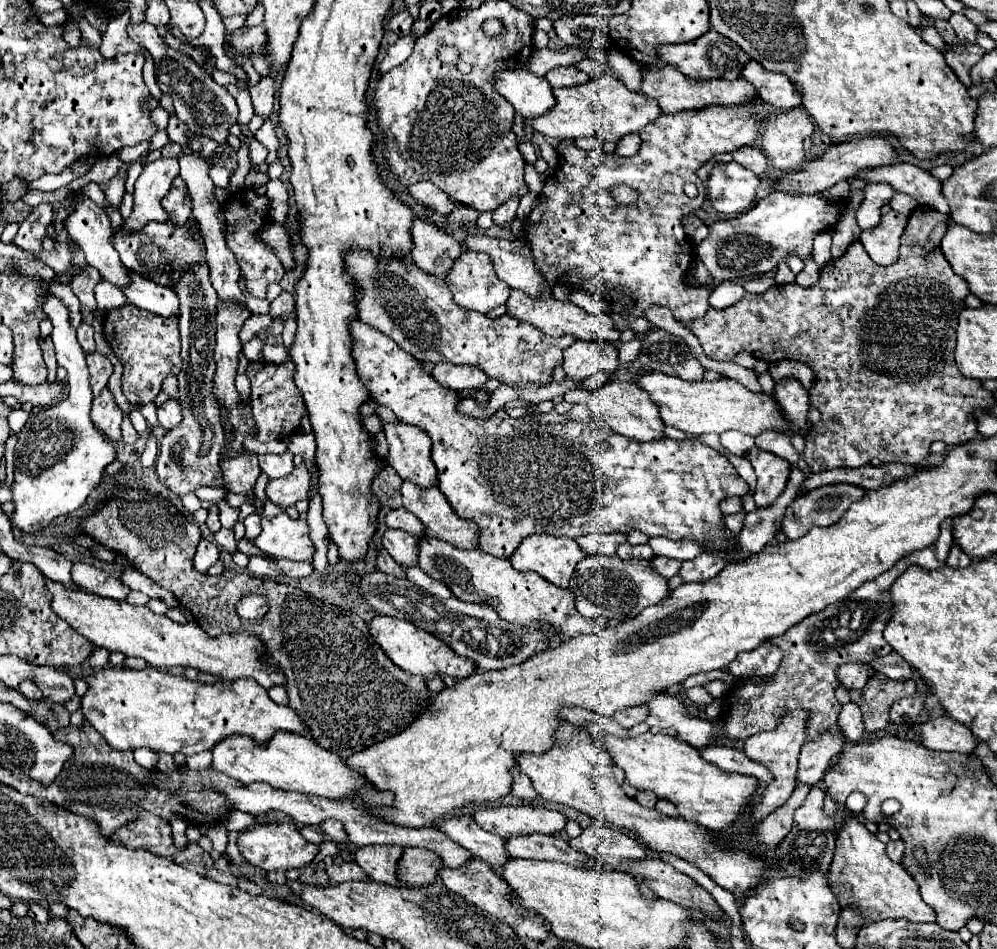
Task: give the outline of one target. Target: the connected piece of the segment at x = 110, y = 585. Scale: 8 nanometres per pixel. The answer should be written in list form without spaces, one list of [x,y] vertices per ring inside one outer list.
[[[74,562],[72,580],[76,586],[80,586],[92,594],[114,598],[114,600],[124,600],[130,592],[130,588],[126,588],[116,576],[106,574],[104,570],[96,568],[88,562]]]

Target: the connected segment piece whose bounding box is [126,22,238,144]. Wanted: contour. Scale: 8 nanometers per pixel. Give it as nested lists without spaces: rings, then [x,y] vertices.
[[[148,22],[128,24],[126,30],[128,30],[128,36],[136,44],[140,44],[144,50],[148,50],[152,54],[156,82],[164,94],[172,96],[174,112],[188,126],[188,130],[192,134],[204,134],[204,136],[214,138],[216,142],[224,144],[226,136],[228,136],[228,128],[232,124],[236,124],[236,118],[238,118],[238,106],[236,106],[234,98],[228,94],[228,90],[224,86],[218,86],[212,80],[212,76],[208,76],[206,68],[198,66],[194,60],[190,60],[190,56],[186,56],[178,50],[174,52],[162,40],[162,36],[156,32],[156,28],[152,24],[148,24]]]

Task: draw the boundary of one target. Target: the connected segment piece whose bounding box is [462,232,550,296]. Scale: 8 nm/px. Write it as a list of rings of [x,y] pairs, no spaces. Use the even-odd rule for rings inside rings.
[[[464,232],[462,238],[462,248],[464,250],[474,250],[474,252],[484,252],[490,256],[494,272],[500,276],[500,280],[504,280],[510,288],[518,288],[530,296],[542,296],[544,292],[550,292],[548,282],[542,278],[542,274],[536,270],[534,262],[532,262],[532,252],[530,246],[526,244],[526,240],[498,240],[498,238],[490,238],[486,234],[470,234]]]

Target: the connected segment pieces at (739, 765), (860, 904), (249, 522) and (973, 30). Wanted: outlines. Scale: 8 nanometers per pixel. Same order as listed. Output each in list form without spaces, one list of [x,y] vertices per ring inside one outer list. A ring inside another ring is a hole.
[[[712,744],[712,746],[706,746],[706,748],[698,750],[698,752],[700,752],[702,758],[706,758],[706,762],[710,762],[710,764],[722,768],[722,770],[728,770],[728,772],[732,770],[732,772],[738,772],[738,774],[754,776],[762,784],[768,784],[772,780],[772,774],[768,770],[764,770],[762,764],[746,760],[746,756],[744,756],[742,750]]]
[[[828,792],[824,798],[824,812],[826,812],[826,816],[836,816],[838,812],[842,814],[842,826],[836,832],[838,834],[836,852],[834,852],[834,860],[832,860],[830,874],[828,874],[828,886],[834,892],[834,896],[838,898],[838,904],[842,908],[850,908],[850,910],[860,912],[866,918],[866,922],[876,922],[876,920],[886,920],[886,918],[906,918],[910,922],[934,922],[936,920],[934,910],[928,904],[924,904],[924,900],[920,898],[918,884],[912,880],[912,876],[898,862],[892,862],[888,858],[886,844],[882,844],[876,838],[876,834],[866,828],[864,822],[860,822],[856,816],[850,816],[842,804],[838,804],[832,796],[828,796]]]
[[[258,512],[250,514],[250,516],[244,520],[244,526],[246,526],[246,538],[252,542],[252,540],[258,536],[258,532],[260,532],[260,514],[258,514]]]
[[[954,14],[954,32],[958,36],[960,42],[970,42],[970,44],[976,44],[976,34],[978,34],[978,28],[964,16],[964,14]]]

